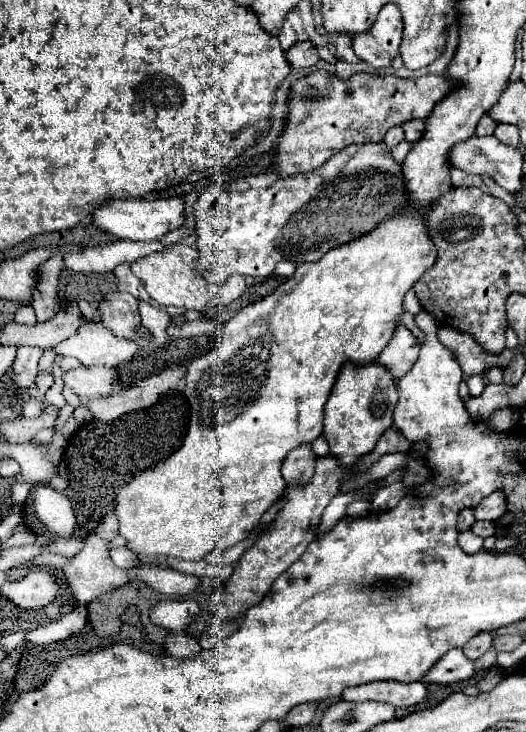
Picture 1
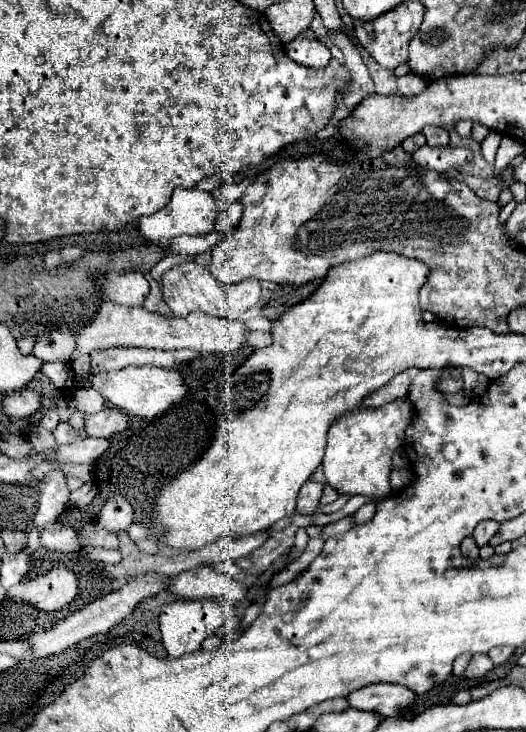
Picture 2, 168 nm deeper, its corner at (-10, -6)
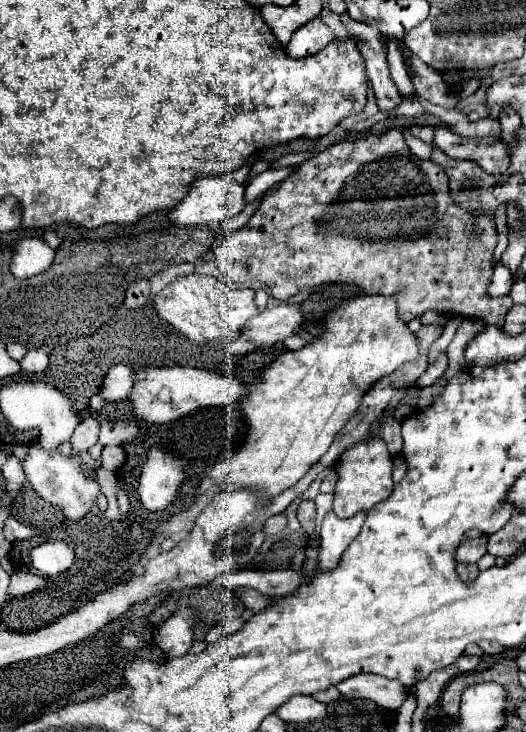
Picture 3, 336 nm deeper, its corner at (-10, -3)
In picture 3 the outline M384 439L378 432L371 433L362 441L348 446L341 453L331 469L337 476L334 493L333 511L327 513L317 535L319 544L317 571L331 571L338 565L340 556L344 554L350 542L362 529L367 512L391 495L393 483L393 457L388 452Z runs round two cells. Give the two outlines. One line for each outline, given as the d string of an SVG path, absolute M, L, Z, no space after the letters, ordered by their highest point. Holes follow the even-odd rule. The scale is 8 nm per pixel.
M378 432L371 433L362 441L348 446L331 469L337 476L333 512L338 518L353 517L356 512L367 511L376 503L391 495L393 483L393 457L388 452L384 439Z
M332 511L327 513L317 535L319 544L317 571L331 571L338 565L340 556L344 554L350 542L362 529L367 511L356 512L353 517L338 518Z

